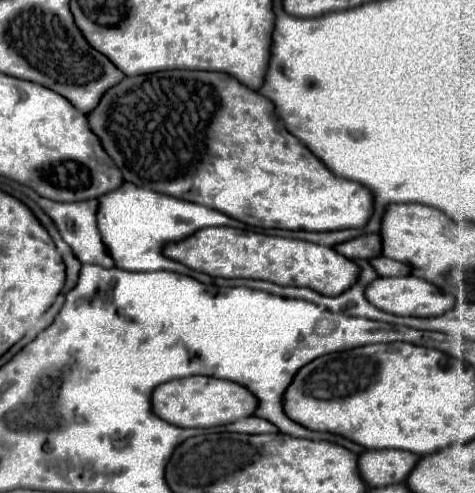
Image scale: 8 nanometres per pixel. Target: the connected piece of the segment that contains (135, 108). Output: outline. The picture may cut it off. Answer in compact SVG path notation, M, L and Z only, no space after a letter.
M161 71L125 77L103 95L101 103L87 117L105 151L123 171L125 181L223 211L247 225L291 231L363 229L373 215L373 193L367 187L331 173L323 161L285 129L271 101L227 73Z

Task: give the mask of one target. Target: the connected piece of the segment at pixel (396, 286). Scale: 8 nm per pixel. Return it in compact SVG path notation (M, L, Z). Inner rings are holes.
M415 275L409 277L379 277L375 279L367 291L367 299L379 307L381 311L393 313L393 315L411 315L411 317L439 317L455 307L455 297L451 293L443 293L433 283L427 283L425 279L419 279Z

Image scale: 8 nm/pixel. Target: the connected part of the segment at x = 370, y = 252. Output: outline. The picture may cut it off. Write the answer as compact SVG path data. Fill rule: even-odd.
M369 233L369 235L361 235L357 239L339 243L335 247L335 251L349 259L375 259L375 257L383 255L383 241L379 235Z

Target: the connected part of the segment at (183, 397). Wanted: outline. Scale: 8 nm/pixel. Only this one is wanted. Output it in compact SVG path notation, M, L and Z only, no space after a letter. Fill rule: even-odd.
M205 375L175 379L175 381L159 385L153 391L153 411L161 419L165 419L177 427L229 425L233 421L255 415L255 407L259 407L259 401L247 387L227 381L227 379L205 377Z

